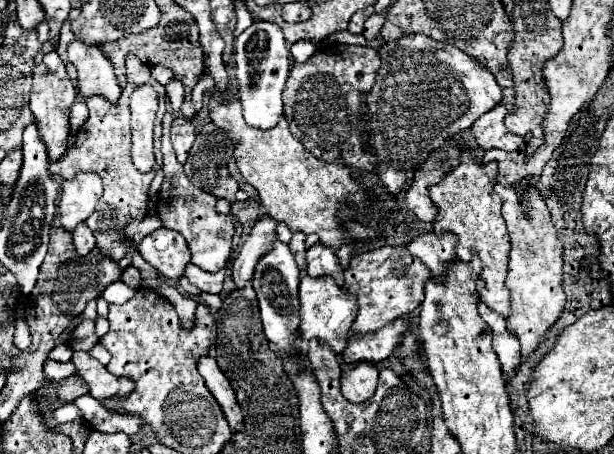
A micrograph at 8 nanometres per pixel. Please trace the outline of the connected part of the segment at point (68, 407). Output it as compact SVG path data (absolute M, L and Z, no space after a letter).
M63 404L63 406L59 406L59 408L55 408L55 410L51 412L51 418L53 418L55 422L59 422L59 424L65 424L65 422L79 420L81 414L79 414L79 410L77 410L73 404Z

